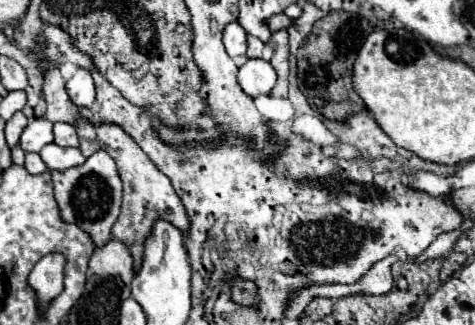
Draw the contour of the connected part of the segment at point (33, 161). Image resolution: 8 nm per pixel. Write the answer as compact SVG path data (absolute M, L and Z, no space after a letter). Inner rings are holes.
M26 153L26 163L24 163L24 167L26 167L32 175L38 175L38 173L48 171L46 163L42 161L42 157L40 157L38 153Z

